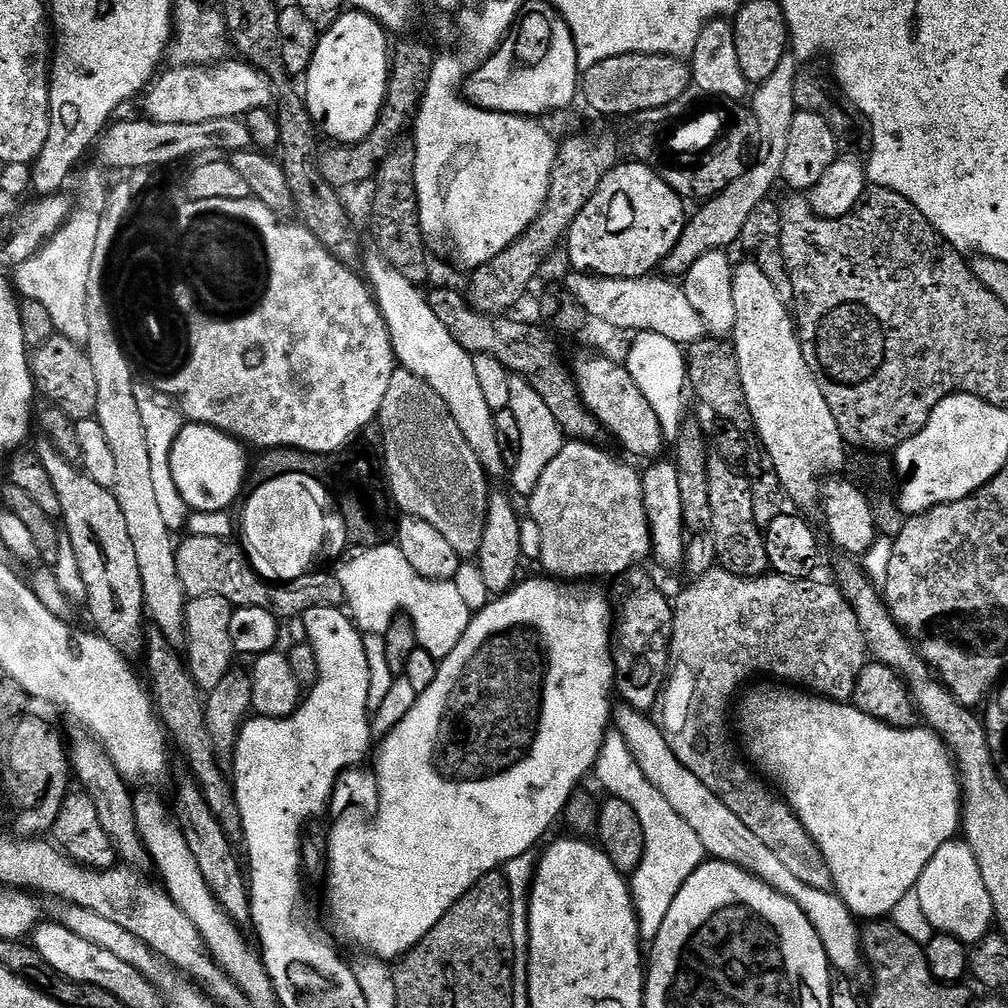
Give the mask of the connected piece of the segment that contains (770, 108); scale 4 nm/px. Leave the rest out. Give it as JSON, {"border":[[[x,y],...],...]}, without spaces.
{"border":[[[785,54],[778,62],[778,68],[774,70],[774,74],[770,74],[770,78],[766,78],[766,82],[762,82],[751,93],[750,101],[752,100],[753,112],[751,115],[760,125],[760,139],[764,142],[776,140],[776,144],[766,145],[767,143],[765,143],[759,149],[752,167],[746,174],[742,174],[742,178],[730,182],[730,186],[726,186],[726,190],[713,196],[711,200],[703,201],[697,207],[700,209],[693,216],[691,213],[687,217],[682,230],[682,238],[678,238],[674,250],[664,259],[662,272],[665,277],[683,278],[690,270],[690,266],[694,266],[694,262],[698,262],[698,258],[702,258],[702,254],[731,249],[731,244],[736,244],[741,239],[743,227],[749,221],[750,214],[758,209],[760,203],[767,201],[772,196],[770,195],[772,187],[775,186],[776,180],[778,184],[781,179],[782,162],[786,158],[786,146],[783,141],[788,136],[788,131],[798,111],[794,102],[794,82],[797,71],[796,57]]]}

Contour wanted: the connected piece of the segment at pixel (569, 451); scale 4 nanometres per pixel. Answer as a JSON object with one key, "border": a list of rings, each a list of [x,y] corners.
{"border":[[[569,439],[564,445],[562,446],[562,450],[558,454],[558,458],[554,458],[554,462],[550,462],[550,466],[546,466],[546,470],[542,472],[542,478],[538,478],[538,486],[534,486],[534,490],[532,491],[532,495],[527,497],[526,504],[528,504],[528,512],[527,515],[530,517],[531,520],[534,522],[538,522],[538,530],[542,530],[542,554],[539,556],[538,560],[539,563],[544,563],[544,568],[549,577],[552,578],[559,578],[565,582],[584,582],[587,581],[589,578],[596,578],[592,576],[620,576],[623,577],[625,574],[633,571],[637,566],[643,565],[640,564],[643,562],[647,556],[651,557],[653,555],[652,550],[652,531],[650,530],[650,526],[648,525],[648,519],[646,518],[646,506],[644,505],[644,482],[641,476],[641,473],[637,471],[635,472],[634,469],[631,468],[630,465],[627,464],[629,461],[627,459],[619,460],[618,457],[615,456],[612,452],[607,452],[604,448],[599,448],[599,443],[596,442],[589,442],[586,440],[573,440]]]}

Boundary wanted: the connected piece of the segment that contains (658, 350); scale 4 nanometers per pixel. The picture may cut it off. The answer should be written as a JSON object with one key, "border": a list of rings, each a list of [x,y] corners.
{"border":[[[640,332],[632,340],[628,358],[624,360],[625,368],[627,368],[630,376],[634,378],[634,382],[637,383],[638,388],[645,395],[646,400],[650,402],[650,406],[654,407],[654,412],[658,415],[659,422],[662,423],[665,439],[670,442],[675,441],[679,437],[684,422],[684,418],[682,418],[684,414],[684,388],[686,392],[688,386],[687,355],[681,345],[674,343],[674,341],[660,334]]]}

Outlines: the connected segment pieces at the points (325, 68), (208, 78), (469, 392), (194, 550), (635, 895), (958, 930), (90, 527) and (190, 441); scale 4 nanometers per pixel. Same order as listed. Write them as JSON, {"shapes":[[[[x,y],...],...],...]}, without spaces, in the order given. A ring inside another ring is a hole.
{"shapes":[[[[355,10],[345,11],[344,15],[322,33],[318,42],[318,50],[314,50],[314,58],[303,77],[304,92],[302,99],[321,133],[328,135],[329,141],[337,144],[355,146],[367,138],[370,130],[380,117],[384,99],[388,93],[388,74],[390,71],[389,33],[383,24],[373,16]]],[[[240,58],[202,67],[169,67],[167,71],[161,71],[153,79],[143,97],[143,115],[154,122],[210,122],[219,118],[243,117],[254,109],[271,109],[275,105],[276,87],[272,80]]],[[[379,251],[365,255],[363,275],[370,285],[370,291],[377,306],[380,307],[382,318],[388,324],[388,333],[392,339],[392,348],[396,352],[399,367],[410,374],[418,374],[422,382],[426,382],[446,402],[454,422],[458,422],[458,430],[462,430],[462,438],[470,442],[470,450],[478,454],[485,472],[489,477],[496,478],[506,472],[502,458],[502,450],[498,450],[498,434],[494,430],[494,411],[482,394],[481,383],[478,382],[477,371],[471,352],[467,352],[438,322],[434,310],[430,310],[428,298],[417,285],[410,283]]],[[[189,535],[188,540],[180,540],[176,550],[176,566],[178,578],[182,582],[184,591],[189,597],[202,594],[218,594],[226,598],[236,608],[261,607],[269,611],[281,621],[288,620],[291,616],[303,617],[306,610],[314,606],[340,606],[345,603],[342,582],[331,571],[309,571],[297,580],[287,582],[271,582],[267,584],[258,573],[252,569],[250,561],[244,557],[245,549],[232,544],[231,539],[202,538]]],[[[609,730],[604,735],[602,750],[596,759],[594,776],[600,779],[608,796],[622,798],[622,802],[630,802],[634,806],[634,814],[638,814],[638,822],[642,822],[642,834],[646,834],[646,846],[642,854],[642,862],[636,872],[631,873],[630,887],[632,901],[636,907],[636,917],[640,927],[640,939],[651,942],[656,939],[662,922],[666,922],[666,910],[670,910],[670,902],[678,898],[678,890],[698,870],[698,866],[705,863],[706,853],[698,834],[678,818],[674,806],[666,802],[654,786],[645,778],[642,766],[630,754],[630,746],[621,732]]],[[[953,838],[942,845],[938,854],[930,858],[926,870],[922,870],[914,891],[922,902],[926,919],[937,933],[958,938],[969,946],[989,935],[994,924],[990,894],[986,891],[982,870],[978,870],[978,858],[974,858],[968,844]]],[[[41,440],[34,451],[42,466],[46,466],[54,490],[58,490],[58,502],[62,502],[59,515],[62,532],[70,538],[70,546],[74,546],[74,558],[78,558],[78,570],[82,570],[82,583],[86,586],[84,600],[96,623],[95,631],[125,658],[143,657],[146,652],[146,605],[142,570],[138,570],[138,557],[130,529],[126,527],[126,517],[122,515],[122,506],[118,506],[118,498],[110,488],[98,486],[94,478],[84,473],[83,467],[71,464],[51,440]]],[[[185,423],[173,444],[170,469],[173,470],[174,482],[177,483],[182,498],[192,512],[227,512],[233,507],[231,504],[239,498],[240,491],[244,488],[244,475],[247,474],[248,468],[250,472],[250,460],[248,464],[244,451],[245,445],[227,432],[205,424]]]]}

